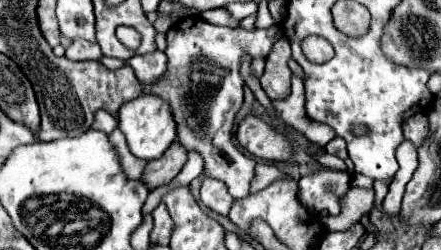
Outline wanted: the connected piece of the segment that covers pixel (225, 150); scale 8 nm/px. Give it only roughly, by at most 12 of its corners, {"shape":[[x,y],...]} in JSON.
{"shape":[[187,16],[166,35],[163,96],[177,140],[245,198],[255,160],[231,140],[243,56],[281,28]]}

